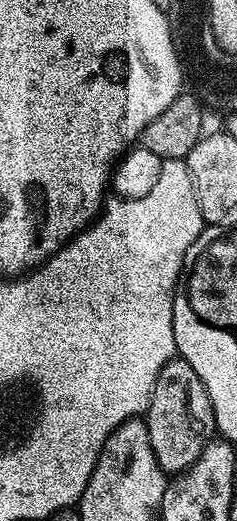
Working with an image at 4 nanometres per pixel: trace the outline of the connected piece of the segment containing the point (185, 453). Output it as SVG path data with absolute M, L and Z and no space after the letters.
M179 355L167 362L159 373L159 379L155 379L155 391L147 410L147 424L155 457L167 475L184 473L195 463L195 459L199 459L199 455L203 455L203 447L214 440L217 424L207 387L203 387L203 379L199 379L195 367Z

